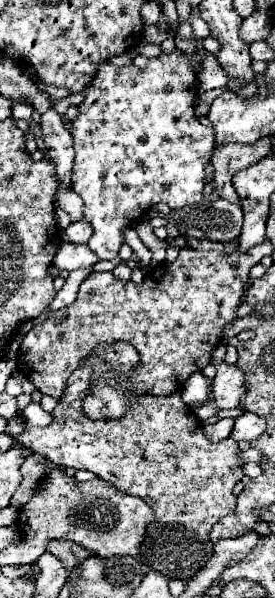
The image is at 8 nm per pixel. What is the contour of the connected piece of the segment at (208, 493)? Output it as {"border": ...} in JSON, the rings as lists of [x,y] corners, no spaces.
{"border":[[[100,343],[94,355],[86,357],[82,367],[70,375],[68,393],[52,411],[52,423],[48,427],[26,425],[18,441],[60,467],[92,471],[120,491],[142,497],[156,513],[140,543],[142,563],[168,579],[186,581],[210,559],[212,547],[204,545],[204,537],[212,525],[236,509],[232,489],[244,477],[242,451],[232,437],[210,443],[202,433],[202,421],[182,401],[180,391],[168,397],[148,395],[142,401],[132,401],[122,419],[86,419],[82,399],[90,395],[96,379],[112,369],[126,375],[138,363],[138,351],[130,343]]]}

